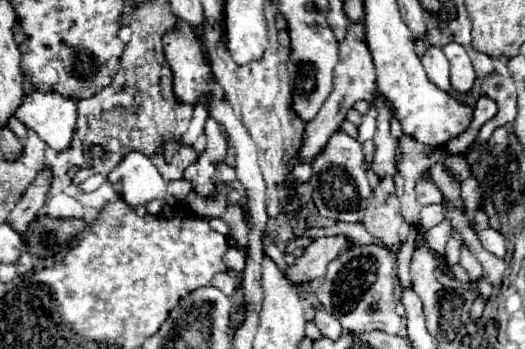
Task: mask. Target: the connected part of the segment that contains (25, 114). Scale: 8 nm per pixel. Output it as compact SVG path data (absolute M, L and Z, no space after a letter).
M32 91L30 95L24 97L24 103L20 105L20 109L16 111L16 117L30 129L34 129L38 133L38 137L50 145L54 151L66 151L72 145L72 137L74 137L74 129L76 129L76 101L66 99L58 93L40 93L40 91Z

